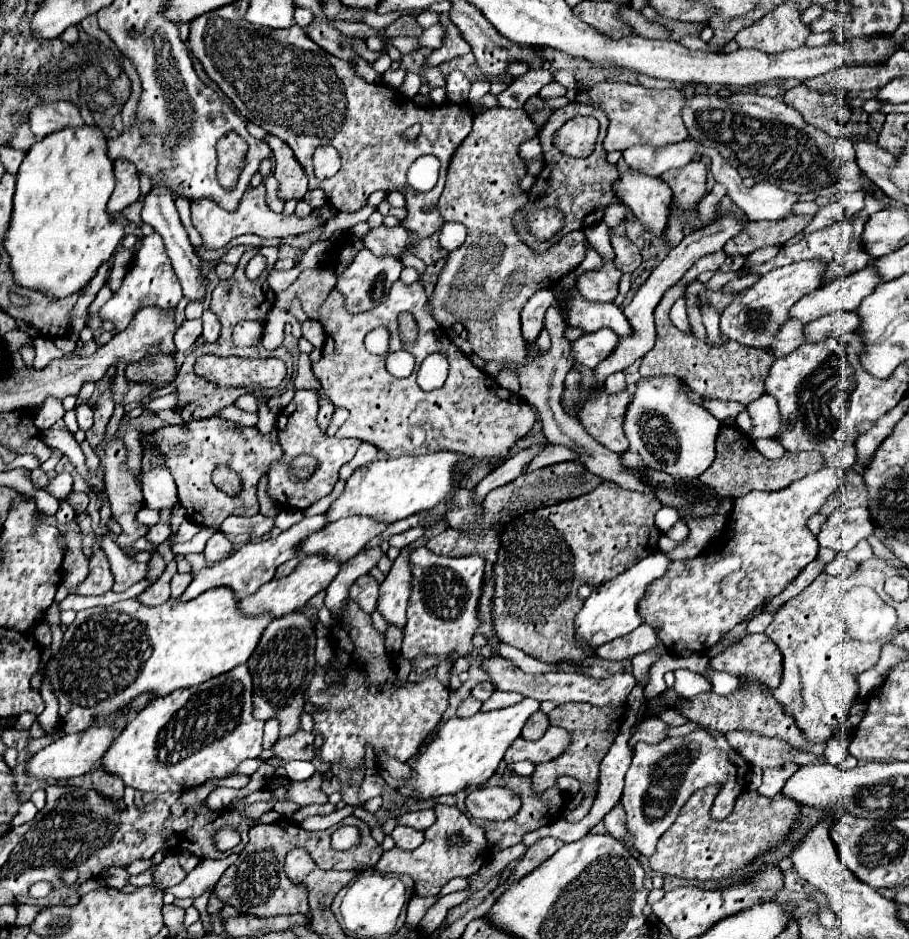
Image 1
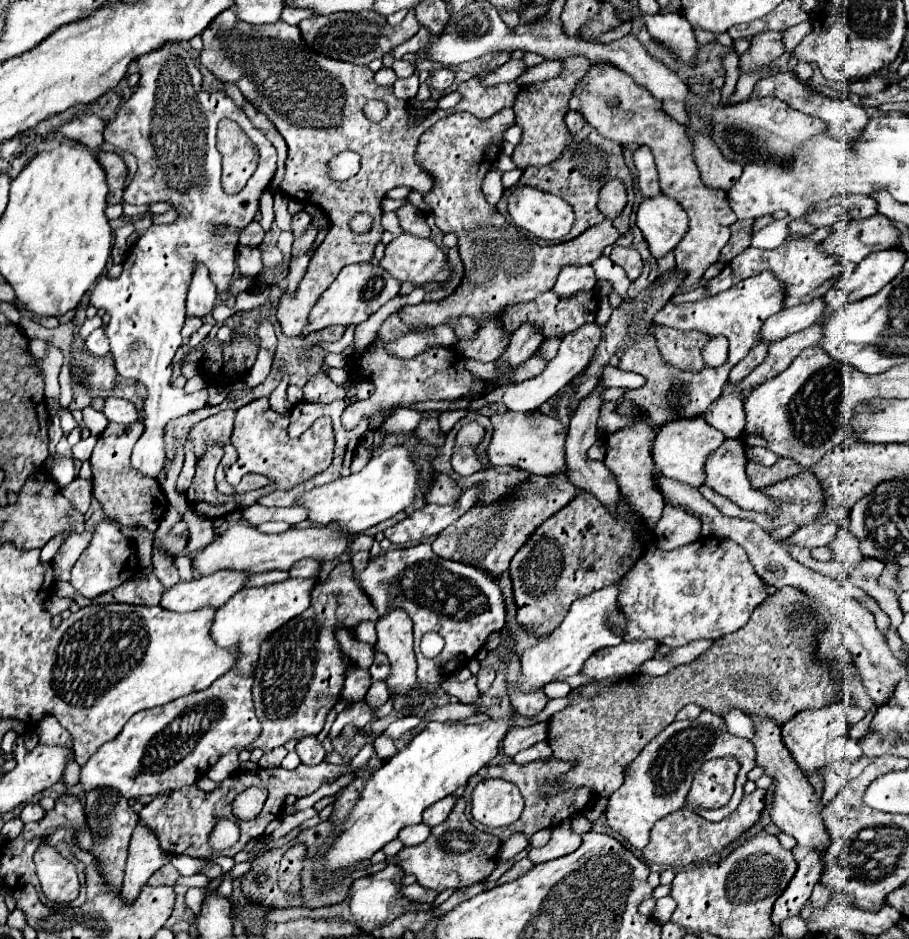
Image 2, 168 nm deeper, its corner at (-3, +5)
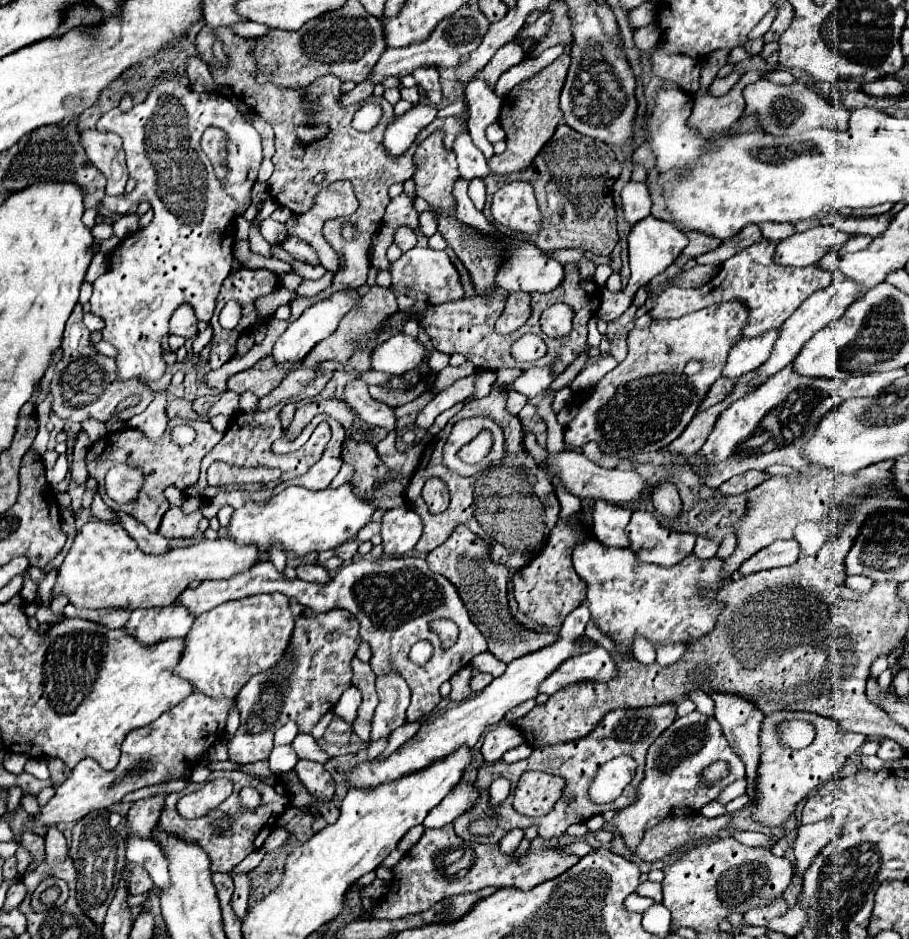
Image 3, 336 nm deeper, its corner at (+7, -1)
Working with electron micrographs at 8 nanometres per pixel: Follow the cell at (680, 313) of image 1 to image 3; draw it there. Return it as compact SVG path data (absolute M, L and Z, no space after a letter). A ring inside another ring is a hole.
M734 300L702 308L678 320L652 320L650 326L642 330L632 328L628 332L628 356L614 370L610 370L588 396L574 400L574 404L580 406L580 412L566 426L564 440L574 448L582 448L586 442L598 442L602 452L612 454L620 460L636 458L640 452L666 448L686 430L702 400L706 398L710 386L722 376L722 366L726 364L732 346L742 338L742 326L746 326L746 318L746 306ZM690 360L704 362L702 370L694 376L684 374L684 366Z

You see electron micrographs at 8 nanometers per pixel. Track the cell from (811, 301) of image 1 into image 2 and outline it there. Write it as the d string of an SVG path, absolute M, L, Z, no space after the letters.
M816 298L808 304L800 304L796 308L786 308L786 310L776 312L760 328L758 342L772 344L772 342L784 340L786 336L796 334L796 332L812 326L820 318L820 312L824 310L822 306L824 306L822 298Z

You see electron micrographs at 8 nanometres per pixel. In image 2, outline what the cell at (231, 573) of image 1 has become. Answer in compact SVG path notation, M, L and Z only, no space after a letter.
M214 572L212 576L202 576L200 580L190 580L190 582L178 582L176 586L172 586L170 590L164 592L160 606L164 610L172 610L172 612L194 612L200 608L220 608L230 596L234 596L240 588L240 584L244 584L244 580L248 578L248 574L240 576L240 572Z

